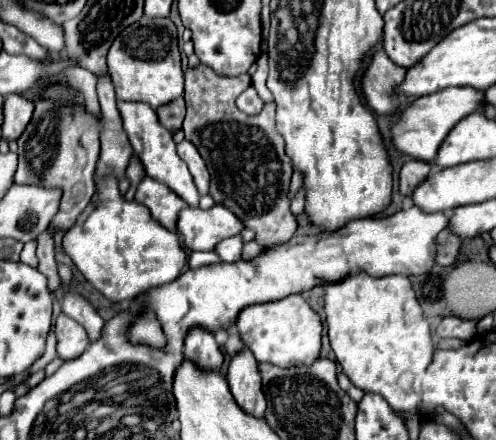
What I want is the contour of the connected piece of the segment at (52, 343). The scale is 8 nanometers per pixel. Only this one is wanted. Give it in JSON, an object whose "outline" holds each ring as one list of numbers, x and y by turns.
{"outline":[[50,332,48,334,48,340,46,340,46,350,44,350,44,354,34,362,34,366,30,368,30,372,34,374,36,370,42,370,50,360,54,360,56,358,56,338,54,338,54,332]]}

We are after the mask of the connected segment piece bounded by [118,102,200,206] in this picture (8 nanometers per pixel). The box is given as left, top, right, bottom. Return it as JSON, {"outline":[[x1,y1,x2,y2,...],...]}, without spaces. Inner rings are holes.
{"outline":[[118,102,118,110,122,116,122,126,128,134,128,140,136,152,136,156,140,156,144,170,150,178,166,184,172,192,176,192,182,200,186,200,190,206,198,206,198,190,194,186,192,174,188,172,186,162,176,154,176,144,172,140,172,134,158,122,156,112,142,102]]}

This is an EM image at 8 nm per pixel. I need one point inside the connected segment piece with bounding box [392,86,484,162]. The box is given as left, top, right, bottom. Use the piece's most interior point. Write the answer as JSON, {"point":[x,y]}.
{"point":[425,123]}

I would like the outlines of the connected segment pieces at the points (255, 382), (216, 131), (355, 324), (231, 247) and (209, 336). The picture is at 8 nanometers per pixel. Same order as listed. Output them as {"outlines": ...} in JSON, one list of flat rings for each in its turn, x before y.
{"outlines":[[[244,348,240,354,232,358,226,380,240,408,256,418,264,418,266,398,264,398,260,374,258,374,258,362,248,348]],[[200,64,196,68,186,70,186,120,184,120,184,134,186,138,198,148,202,158,208,164,212,182,210,182,210,196,214,202,224,204,230,208,240,220,244,220,246,228,256,232,256,242,262,246,278,246,288,242,296,232,296,218,290,212,290,200,288,200,288,186,292,176,292,166,288,164,288,156,284,156,284,140,276,132,276,104,268,102,264,110,258,116,248,116,240,112,234,104,234,100,250,86,250,76,242,74,236,78,220,76,212,68]],[[358,272,342,282,328,284,324,294,324,312,332,350,352,384,364,392,382,394,396,412,414,412,420,404,420,380,432,362,434,344,428,322,422,316,422,308,414,296,408,277,394,274,372,278,366,272]],[[234,236,234,238,226,240,224,244,220,244,220,248,216,248,216,254,224,262,238,262,238,260,242,260,242,238]],[[192,328,184,338,182,352,204,370,218,370,224,360,214,332,208,332,206,328]]]}

